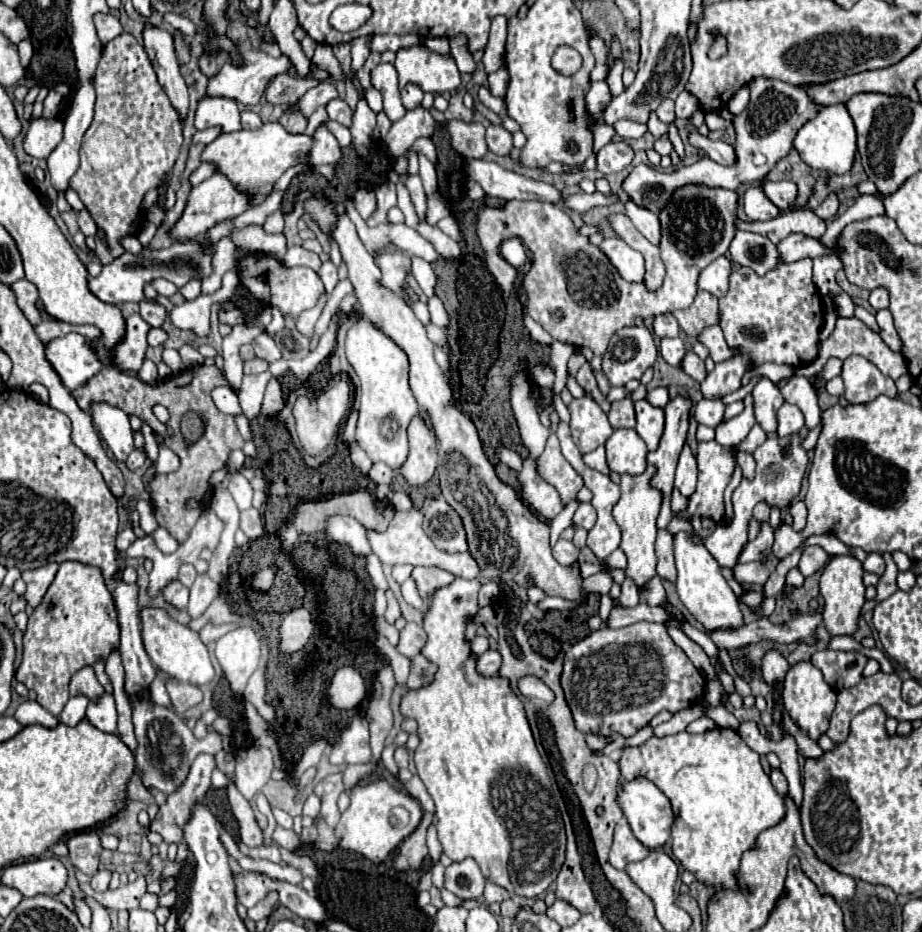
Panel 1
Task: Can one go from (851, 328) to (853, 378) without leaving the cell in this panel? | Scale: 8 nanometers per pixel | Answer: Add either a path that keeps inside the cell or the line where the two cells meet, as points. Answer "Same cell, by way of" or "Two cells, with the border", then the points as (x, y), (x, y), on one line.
Two cells, with the border (843, 361), (853, 355), (863, 356), (870, 360), (872, 364), (875, 364), (880, 369), (880, 372), (883, 372), (886, 376), (891, 376), (893, 380)

